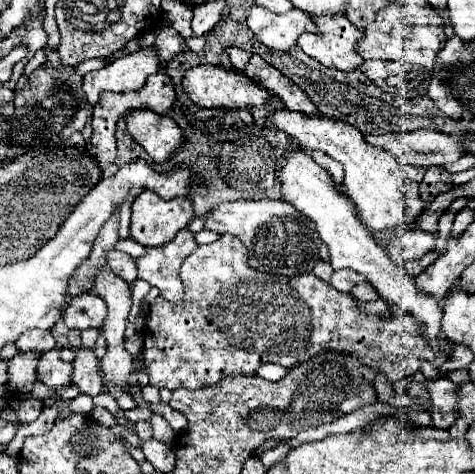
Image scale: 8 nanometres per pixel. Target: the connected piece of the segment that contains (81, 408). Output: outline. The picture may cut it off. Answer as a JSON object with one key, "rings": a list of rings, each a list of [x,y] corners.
{"rings":[[[77,396],[75,400],[71,400],[57,416],[57,420],[65,420],[71,414],[89,414],[93,410],[93,398],[85,398],[85,396]]]}

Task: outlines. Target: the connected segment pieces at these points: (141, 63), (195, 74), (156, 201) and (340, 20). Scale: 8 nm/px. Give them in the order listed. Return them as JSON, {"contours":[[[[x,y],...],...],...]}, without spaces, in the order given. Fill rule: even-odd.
{"contours":[[[[157,48],[137,50],[129,56],[117,58],[101,70],[93,70],[85,76],[83,90],[89,104],[95,106],[101,92],[135,92],[147,82],[147,76],[161,72],[161,60]]],[[[203,64],[195,66],[185,72],[183,76],[183,92],[191,98],[193,104],[201,108],[247,108],[247,106],[261,106],[265,102],[267,92],[257,86],[257,82],[249,80],[243,72],[225,70],[221,66]]],[[[143,190],[133,202],[131,238],[141,246],[163,246],[193,218],[193,204],[185,196],[163,200],[151,190]]],[[[321,14],[315,16],[317,32],[301,34],[297,46],[317,62],[327,68],[355,70],[361,66],[363,58],[357,58],[355,48],[361,40],[363,30],[353,26],[343,14]]]]}

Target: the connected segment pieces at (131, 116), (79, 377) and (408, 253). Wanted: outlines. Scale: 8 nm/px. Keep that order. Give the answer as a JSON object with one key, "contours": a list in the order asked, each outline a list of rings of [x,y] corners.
{"contours":[[[[129,110],[125,112],[123,120],[131,138],[151,156],[153,162],[165,162],[181,146],[181,130],[177,130],[177,126],[173,126],[173,120],[165,116],[159,116],[149,110]]],[[[79,348],[77,358],[73,360],[73,384],[79,388],[79,394],[97,396],[101,392],[101,378],[97,374],[97,358],[91,348]]],[[[401,230],[395,242],[387,248],[389,256],[397,264],[403,264],[407,260],[419,260],[433,250],[435,250],[435,236],[423,230]]]]}

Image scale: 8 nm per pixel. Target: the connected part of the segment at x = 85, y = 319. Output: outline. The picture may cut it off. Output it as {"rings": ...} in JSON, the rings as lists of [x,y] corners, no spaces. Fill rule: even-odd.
{"rings":[[[81,294],[81,296],[71,298],[65,312],[65,322],[67,326],[77,328],[77,330],[95,328],[101,332],[105,316],[107,316],[107,306],[99,296]]]}

